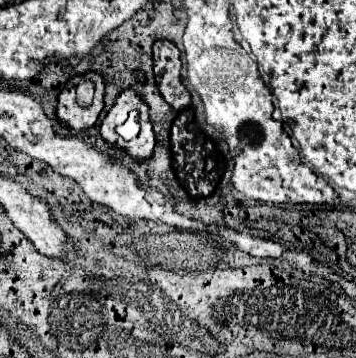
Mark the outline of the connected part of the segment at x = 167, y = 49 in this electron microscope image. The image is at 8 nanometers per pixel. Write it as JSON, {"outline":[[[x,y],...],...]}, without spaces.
{"outline":[[[167,39],[155,41],[155,45],[153,45],[153,65],[155,65],[155,75],[157,75],[157,87],[159,87],[161,95],[165,97],[165,101],[175,111],[189,107],[191,95],[181,81],[179,49]]]}

